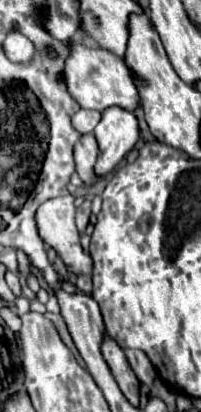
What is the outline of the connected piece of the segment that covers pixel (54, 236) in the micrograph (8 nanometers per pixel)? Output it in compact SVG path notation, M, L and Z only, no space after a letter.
M63 195L45 201L35 215L41 239L53 247L73 273L91 273L91 257L83 253L75 227L75 197Z

